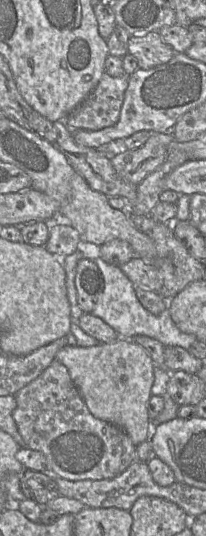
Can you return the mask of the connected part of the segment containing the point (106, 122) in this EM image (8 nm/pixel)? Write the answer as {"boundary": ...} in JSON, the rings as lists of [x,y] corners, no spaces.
{"boundary":[[[104,72],[96,87],[66,116],[67,127],[70,130],[98,131],[116,124],[129,76],[112,77]]]}

